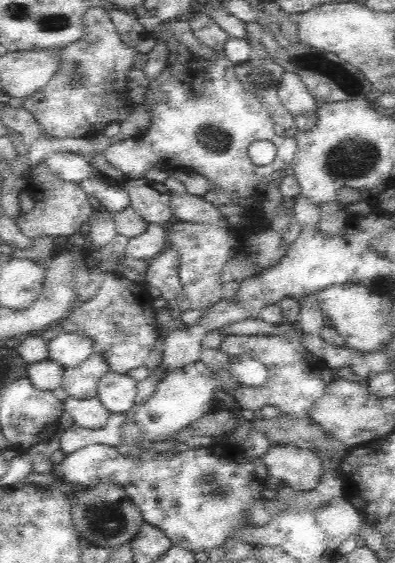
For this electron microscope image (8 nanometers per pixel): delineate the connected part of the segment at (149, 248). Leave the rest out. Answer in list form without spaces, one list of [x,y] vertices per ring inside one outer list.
[[[148,224],[141,235],[127,241],[125,256],[148,262],[164,251],[167,245],[167,233],[161,224]]]

